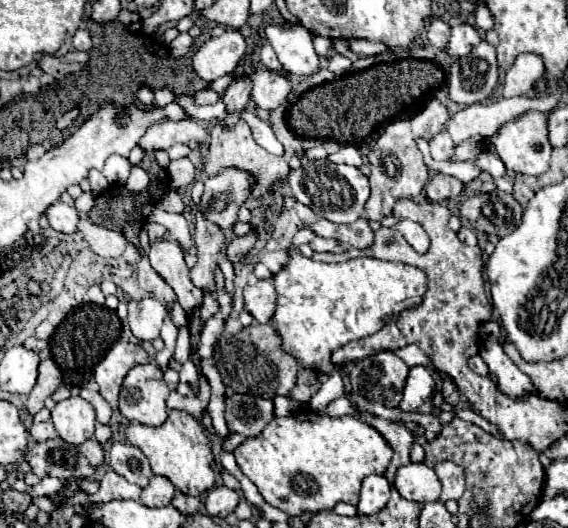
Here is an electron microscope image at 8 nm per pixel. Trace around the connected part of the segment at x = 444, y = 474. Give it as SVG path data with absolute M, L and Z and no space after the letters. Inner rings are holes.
M438 462L434 466L434 472L442 484L440 502L458 500L464 494L464 470L460 470L460 466L454 462Z

